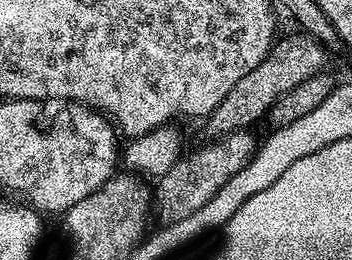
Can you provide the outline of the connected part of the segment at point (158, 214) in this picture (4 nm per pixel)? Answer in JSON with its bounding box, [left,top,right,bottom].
[154,130,257,226]

